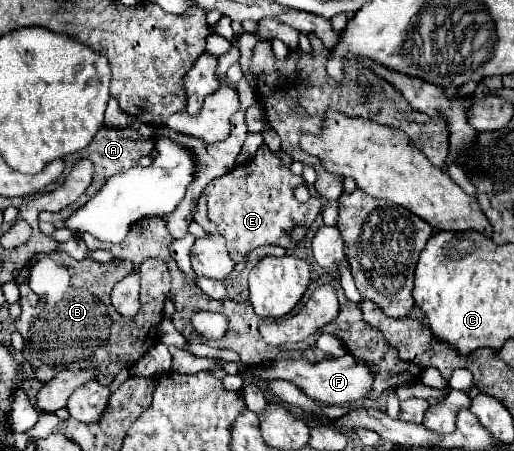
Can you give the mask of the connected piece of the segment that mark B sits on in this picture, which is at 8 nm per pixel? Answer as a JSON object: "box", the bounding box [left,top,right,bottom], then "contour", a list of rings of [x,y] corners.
{"box":[16,253,170,385],"contour":[[[38,253],[30,261],[30,275],[20,285],[20,305],[22,313],[16,319],[16,329],[24,339],[24,359],[30,363],[34,377],[42,383],[52,381],[56,373],[62,369],[84,369],[84,367],[100,367],[102,365],[102,383],[110,385],[114,377],[136,363],[156,341],[156,327],[162,321],[162,309],[166,295],[170,293],[170,271],[162,259],[146,259],[140,265],[140,311],[134,317],[122,317],[112,301],[110,293],[116,285],[116,261],[96,263],[92,259],[76,261],[76,265],[64,265],[56,259],[54,253]]]}

